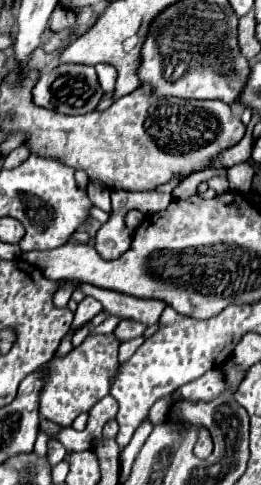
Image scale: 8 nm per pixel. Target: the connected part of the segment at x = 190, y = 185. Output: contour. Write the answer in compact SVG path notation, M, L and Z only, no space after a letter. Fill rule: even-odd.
M207 168L206 170L196 172L189 177L187 177L184 181L182 181L172 192L172 196L174 199L185 200L186 198L196 194L194 192L197 190L197 187L200 182L207 181L213 176L223 175L227 176L228 169L220 168L213 169Z

